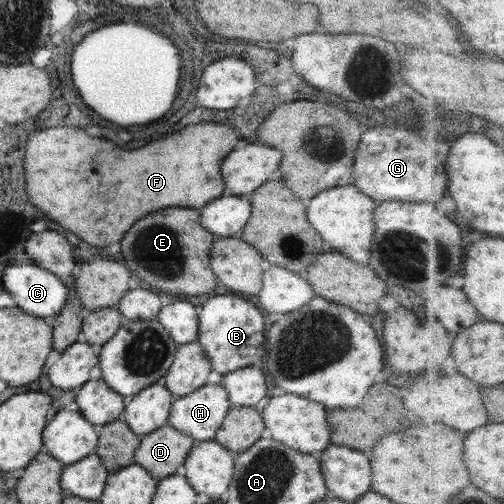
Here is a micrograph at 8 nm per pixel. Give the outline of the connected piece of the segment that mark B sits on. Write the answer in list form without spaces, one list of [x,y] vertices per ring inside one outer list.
[[[213,296],[197,309],[198,332],[196,341],[209,358],[212,370],[220,375],[241,370],[253,362],[261,361],[265,352],[263,316],[257,307],[247,300],[249,300],[248,297]]]

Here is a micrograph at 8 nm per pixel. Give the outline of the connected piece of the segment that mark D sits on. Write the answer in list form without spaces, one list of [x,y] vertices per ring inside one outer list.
[[[165,424],[140,436],[132,462],[145,469],[154,479],[171,476],[184,464],[195,441]]]

